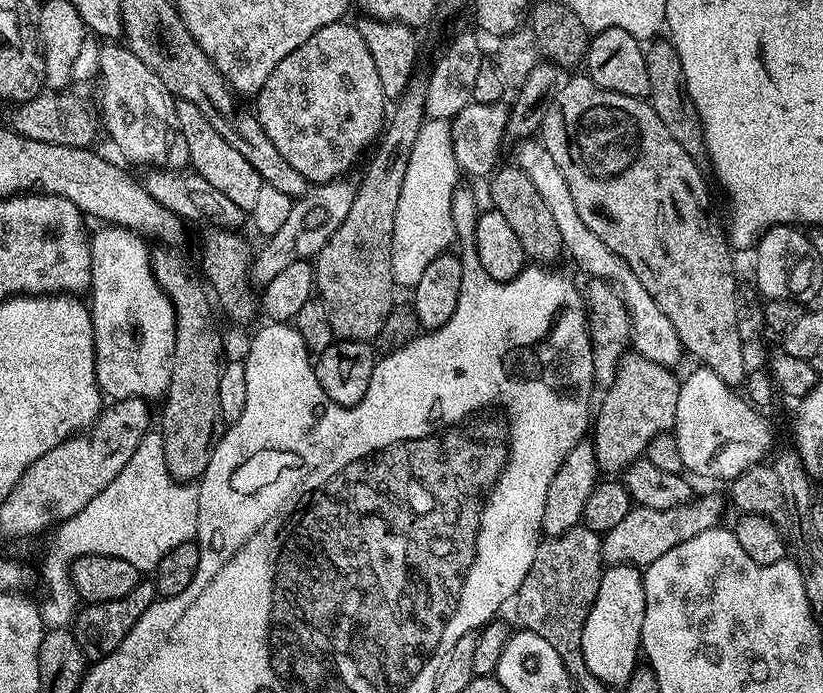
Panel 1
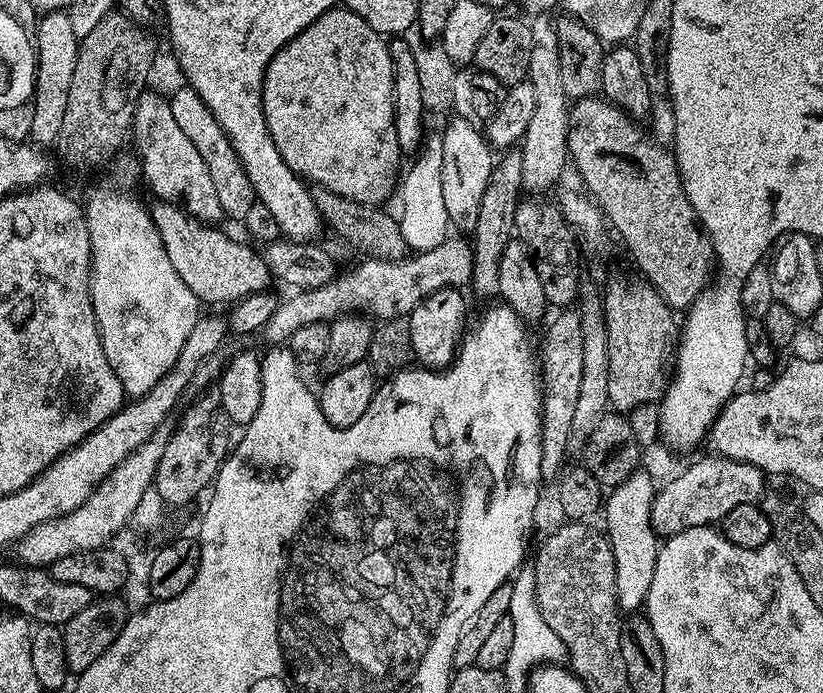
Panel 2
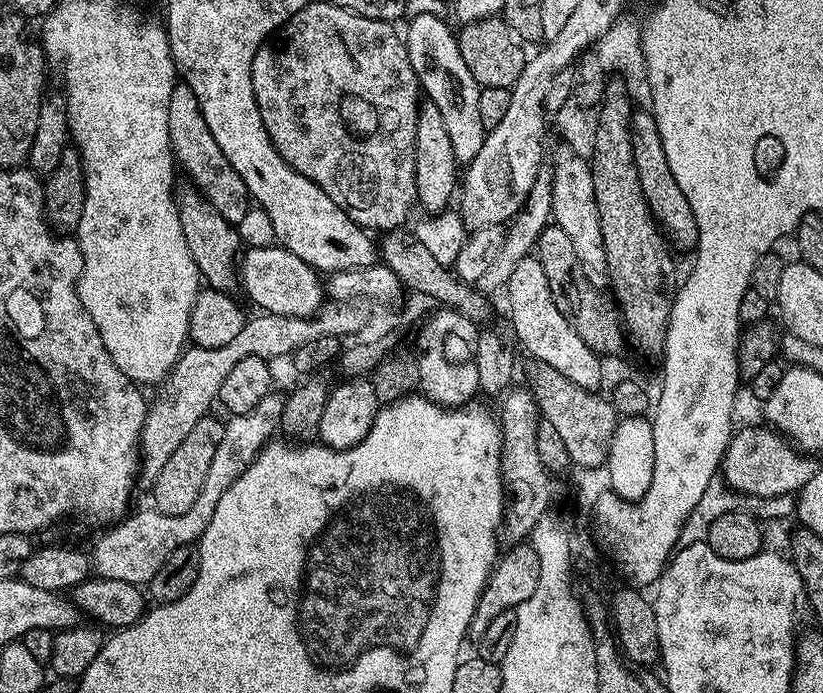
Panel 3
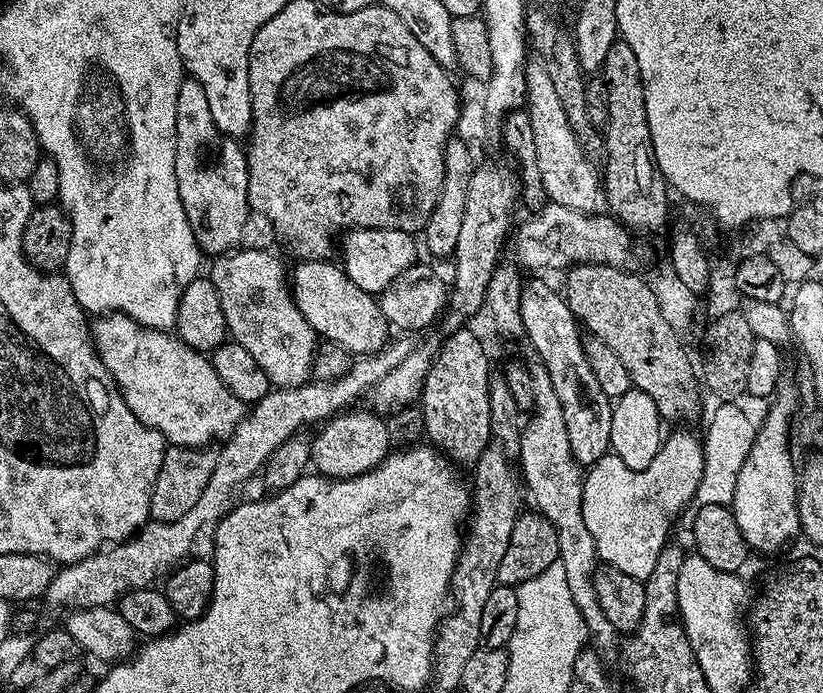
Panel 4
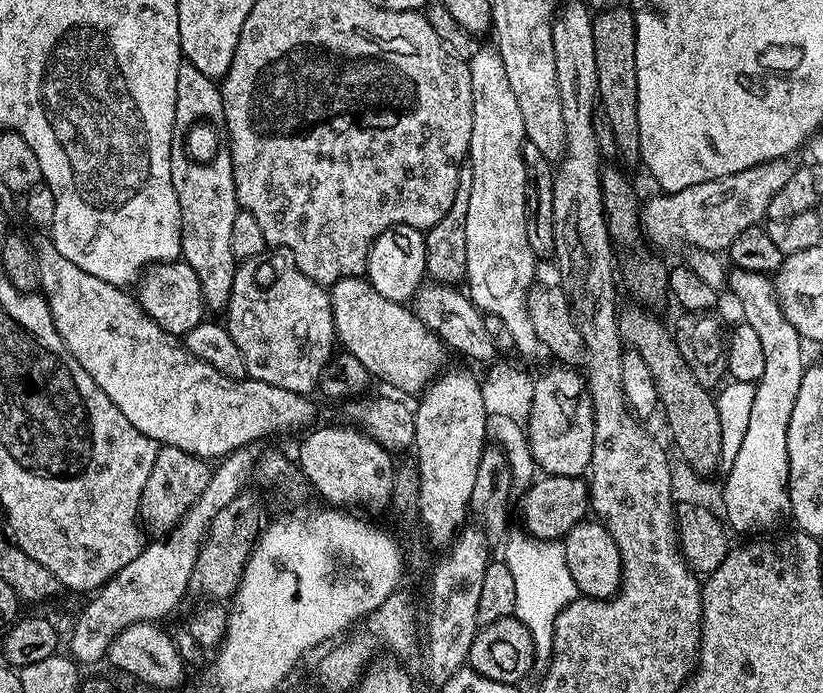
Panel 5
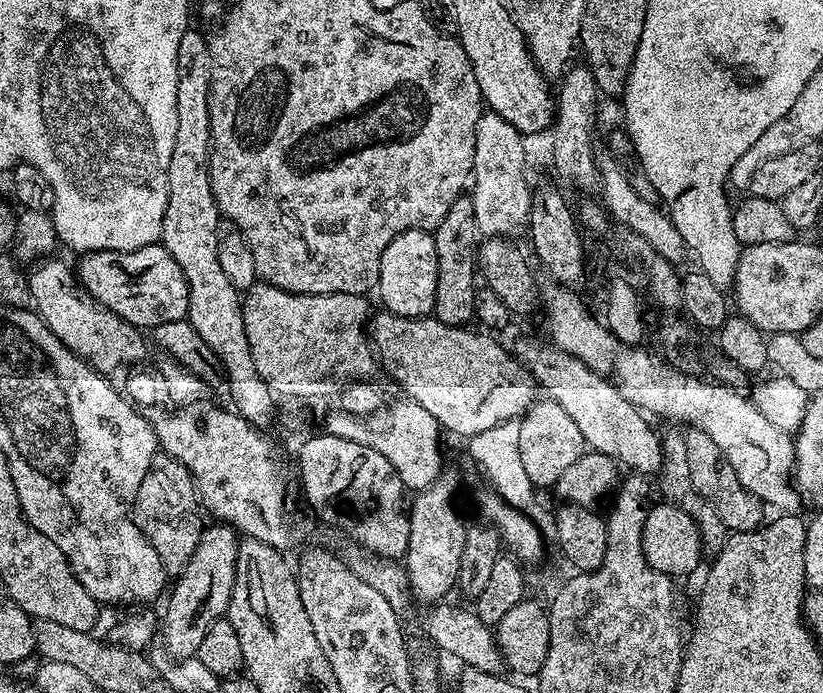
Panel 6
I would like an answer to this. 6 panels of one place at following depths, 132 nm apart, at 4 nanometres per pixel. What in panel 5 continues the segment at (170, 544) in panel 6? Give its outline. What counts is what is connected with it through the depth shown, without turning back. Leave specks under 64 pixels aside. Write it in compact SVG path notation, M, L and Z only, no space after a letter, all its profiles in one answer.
M174 446L157 447L154 458L154 470L150 470L150 478L146 478L146 486L142 486L140 499L140 523L149 533L166 534L180 519L187 514L190 506L198 502L202 490L212 477L213 465L205 457L195 456L186 450L178 450Z

